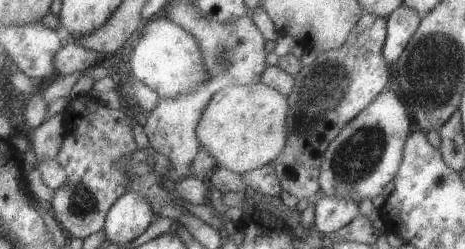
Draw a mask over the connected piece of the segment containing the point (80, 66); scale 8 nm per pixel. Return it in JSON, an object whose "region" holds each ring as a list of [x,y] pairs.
{"region":[[[66,41],[53,55],[53,66],[57,74],[65,75],[72,72],[83,73],[91,69],[97,62],[100,55],[95,51],[86,49],[71,41]]]}

